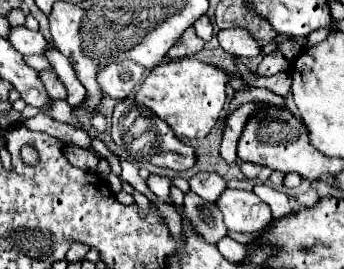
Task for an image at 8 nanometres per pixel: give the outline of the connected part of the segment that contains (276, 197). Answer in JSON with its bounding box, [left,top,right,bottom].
[254,184,294,220]

